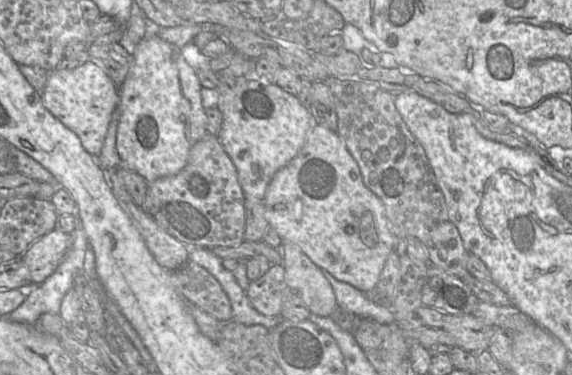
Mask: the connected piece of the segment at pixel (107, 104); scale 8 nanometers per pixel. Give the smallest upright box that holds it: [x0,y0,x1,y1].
[41,61,117,157]

